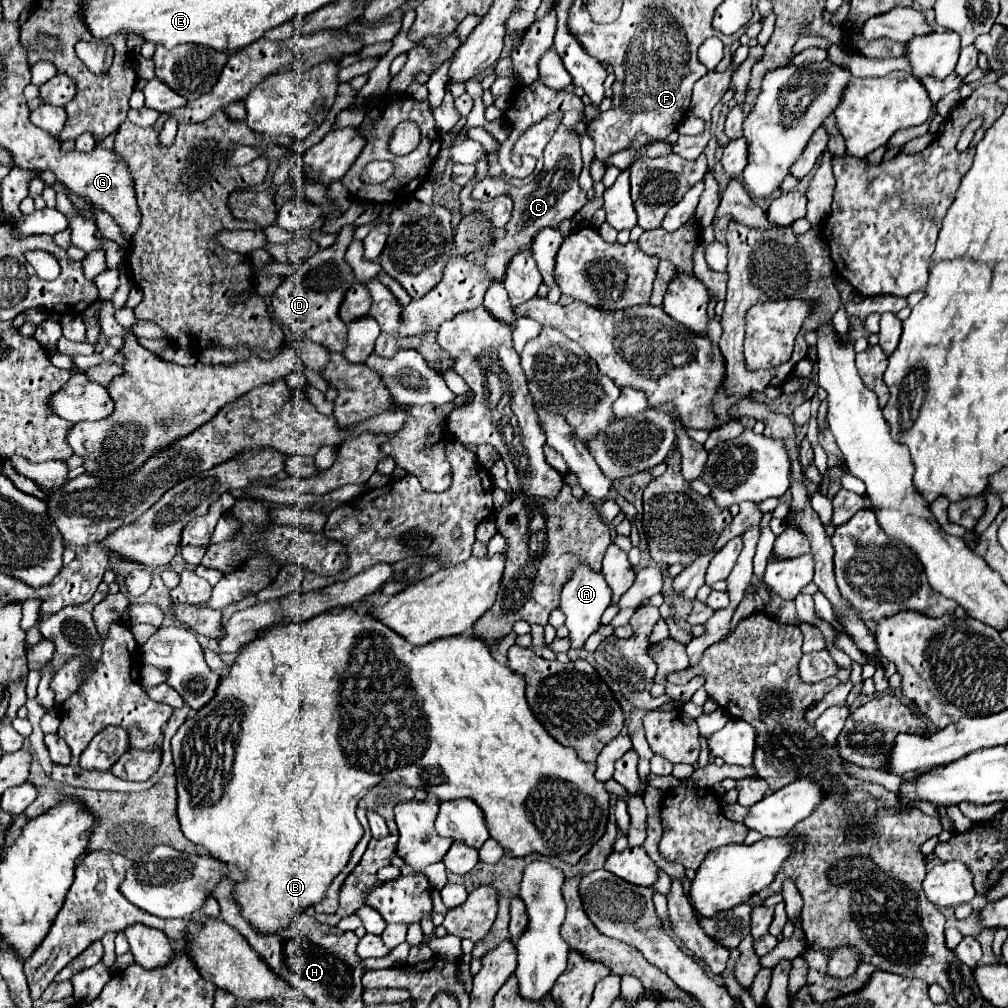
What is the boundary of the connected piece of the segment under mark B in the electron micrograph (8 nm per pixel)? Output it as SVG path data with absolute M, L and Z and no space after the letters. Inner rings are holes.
M346 608L338 614L318 614L306 624L292 622L288 626L276 626L276 630L268 630L268 634L256 638L252 646L244 646L236 662L230 666L230 674L220 680L216 698L212 698L204 710L198 710L192 720L188 718L172 738L172 756L178 780L176 816L182 834L190 842L204 846L210 858L236 866L246 874L246 880L234 886L232 896L240 906L240 914L254 930L260 930L262 934L278 934L280 930L290 928L300 912L324 900L328 886L344 870L352 850L364 834L362 824L356 818L358 800L368 794L372 786L386 778L408 784L412 788L422 788L434 794L440 802L472 798L488 818L490 836L516 858L540 854L556 856L566 864L578 864L580 858L604 836L610 810L610 792L604 788L604 782L596 780L596 766L582 762L574 748L562 746L544 730L544 726L528 708L524 696L524 678L498 664L484 642L470 636L456 636L440 638L428 646L412 646L404 638L396 636L394 630L388 630L388 626L376 622L376 618L370 614L358 614L352 608Z

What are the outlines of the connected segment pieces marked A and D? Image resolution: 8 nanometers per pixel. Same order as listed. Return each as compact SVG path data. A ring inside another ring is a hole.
M580 566L580 570L574 570L572 578L564 584L562 590L562 600L560 600L560 610L566 616L566 626L570 630L570 648L578 650L584 646L590 634L594 634L600 626L600 616L602 612L610 606L610 588L600 572L592 572L586 566Z
M344 226L338 234L338 244L318 250L314 256L304 260L298 270L282 280L282 284L272 294L272 314L278 322L290 326L290 330L298 336L306 336L330 352L342 352L346 342L346 324L338 316L338 308L346 296L346 292L354 286L354 274L350 264L344 260L346 246L352 242L354 228Z

